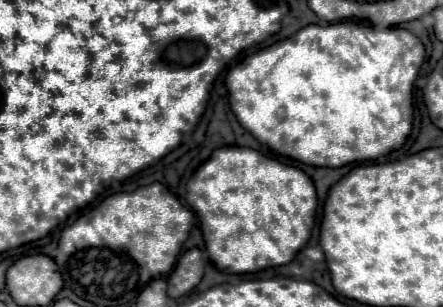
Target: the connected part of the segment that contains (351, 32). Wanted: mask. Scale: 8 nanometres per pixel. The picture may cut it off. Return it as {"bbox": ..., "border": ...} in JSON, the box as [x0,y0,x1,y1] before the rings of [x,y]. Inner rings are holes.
{"bbox":[226,21,424,167],"border":[[[342,21],[342,23],[330,23],[326,27],[320,25],[308,25],[302,31],[298,31],[292,39],[284,39],[272,47],[260,49],[248,57],[244,57],[240,63],[236,63],[228,75],[226,75],[226,87],[228,87],[228,97],[230,97],[230,109],[238,117],[240,125],[250,131],[260,143],[268,145],[272,151],[278,155],[296,159],[306,165],[316,165],[316,167],[342,167],[354,161],[374,161],[380,155],[388,155],[400,149],[412,129],[410,123],[410,113],[412,113],[414,81],[418,77],[418,69],[424,61],[424,45],[416,35],[412,35],[406,29],[384,29],[384,31],[374,31],[372,27],[364,27],[360,23],[352,21]]]}

